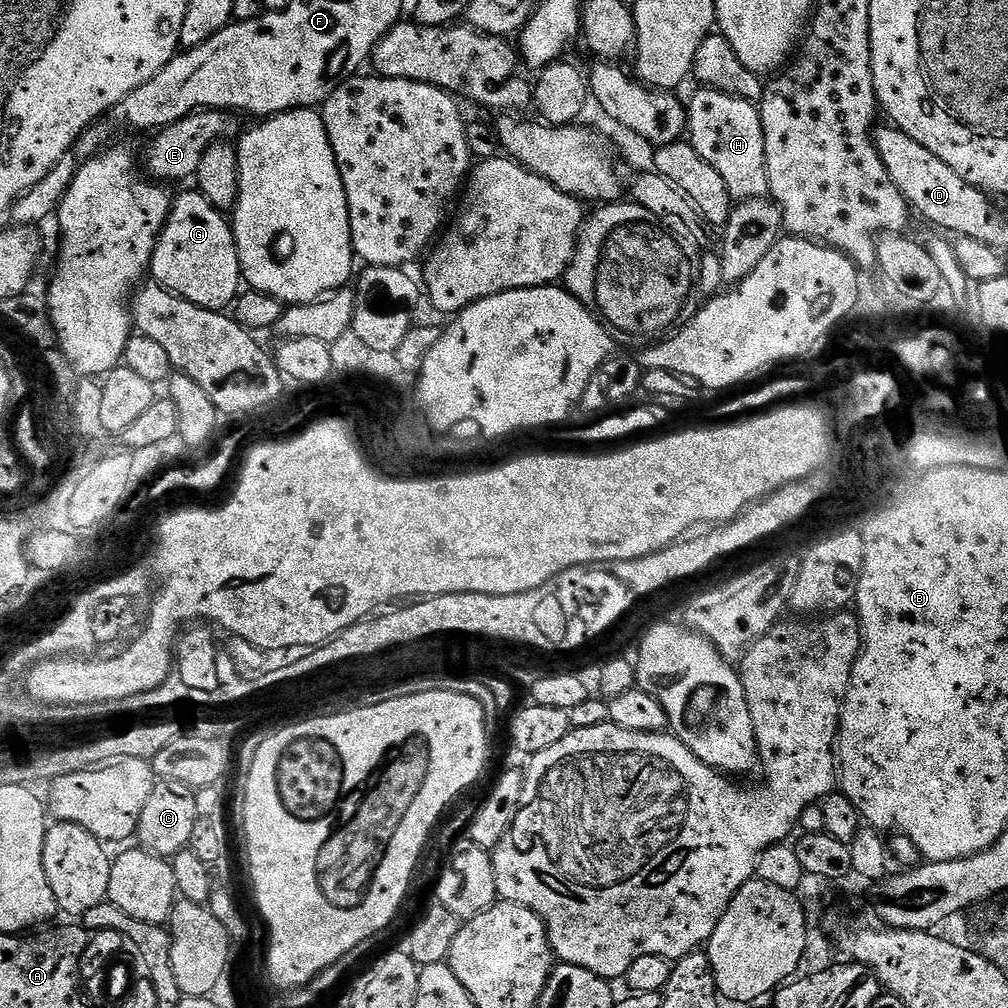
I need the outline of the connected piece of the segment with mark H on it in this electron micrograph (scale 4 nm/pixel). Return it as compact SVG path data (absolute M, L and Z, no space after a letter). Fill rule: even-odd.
M701 87L687 101L690 143L726 182L733 201L758 200L768 196L766 142L760 109L751 100L743 100L713 88Z

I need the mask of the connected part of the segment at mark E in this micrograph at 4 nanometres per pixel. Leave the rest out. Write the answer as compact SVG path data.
M201 110L182 118L177 124L159 129L148 144L147 171L160 182L191 181L198 170L198 162L202 162L202 154L206 154L210 146L235 141L241 135L240 120L241 117L231 110Z

